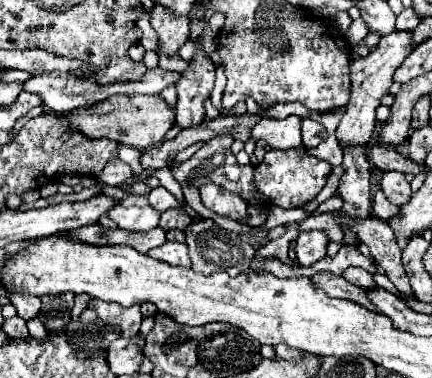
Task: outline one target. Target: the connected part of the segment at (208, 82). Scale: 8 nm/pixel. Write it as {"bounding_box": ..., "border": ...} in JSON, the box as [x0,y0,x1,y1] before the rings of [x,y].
{"bounding_box":[177,52,215,128],"border":[[[199,52],[191,66],[183,72],[183,82],[177,86],[177,116],[179,128],[191,128],[205,120],[205,100],[215,84],[215,66],[207,54]]]}

